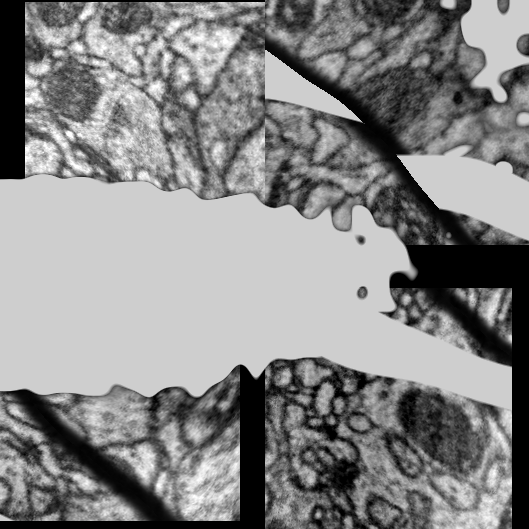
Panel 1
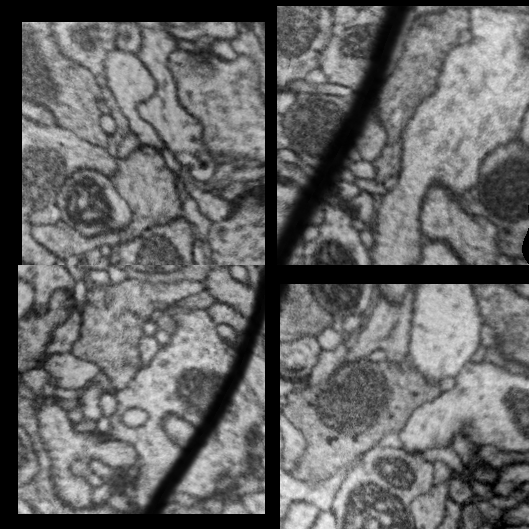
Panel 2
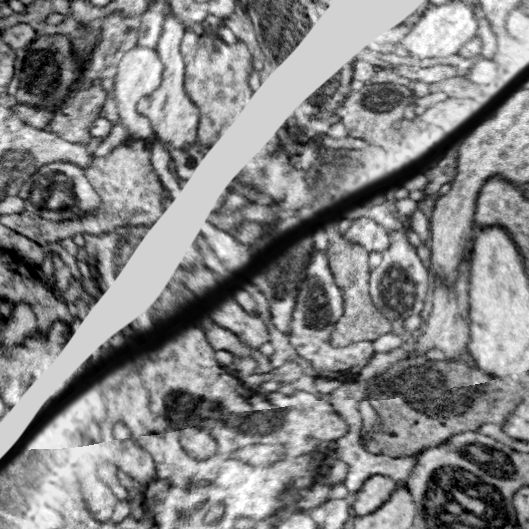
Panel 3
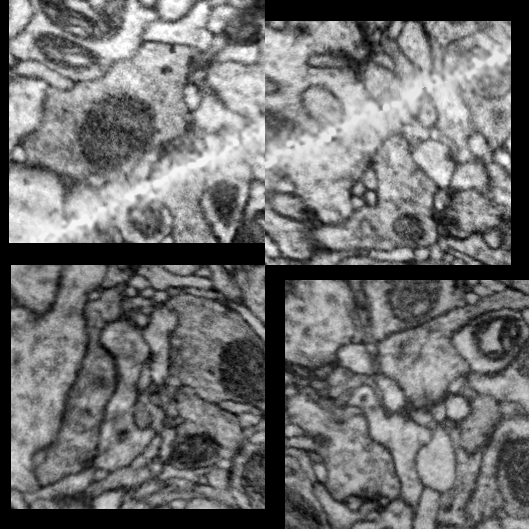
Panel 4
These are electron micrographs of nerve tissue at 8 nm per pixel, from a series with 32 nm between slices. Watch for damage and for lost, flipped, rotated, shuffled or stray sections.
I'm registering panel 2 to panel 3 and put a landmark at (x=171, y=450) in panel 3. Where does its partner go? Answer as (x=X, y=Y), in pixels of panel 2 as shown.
(x=153, y=438)

